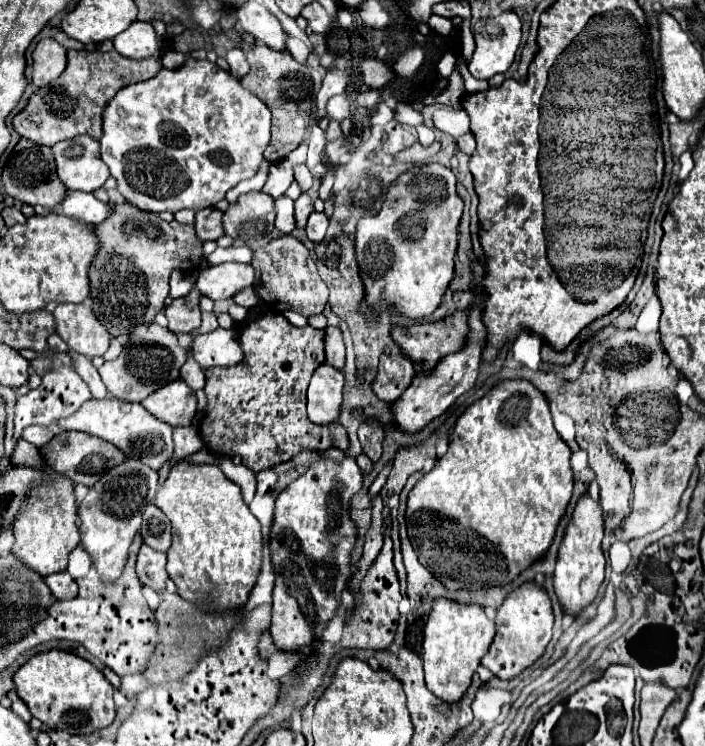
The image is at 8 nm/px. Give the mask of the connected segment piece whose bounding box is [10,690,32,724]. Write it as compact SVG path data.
M14 690L10 692L10 698L12 698L12 702L14 702L14 704L12 704L14 714L18 714L18 716L20 716L20 718L22 718L22 720L28 724L28 722L32 720L32 714L30 714L30 710L26 708L26 704L24 704L24 702L22 702L22 700L16 696L16 692L14 692Z

